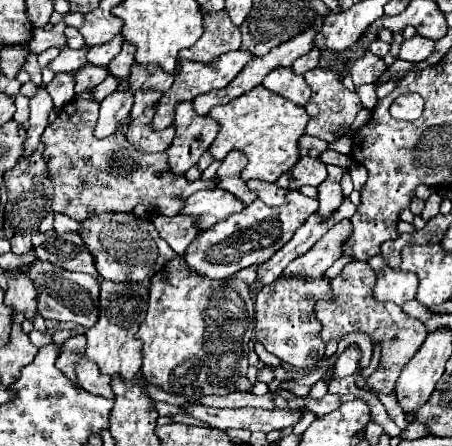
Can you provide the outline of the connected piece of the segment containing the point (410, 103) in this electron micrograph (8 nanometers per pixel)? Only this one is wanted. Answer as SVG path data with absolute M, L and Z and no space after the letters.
M403 94L393 100L389 112L397 120L415 120L423 112L423 98L419 94Z

